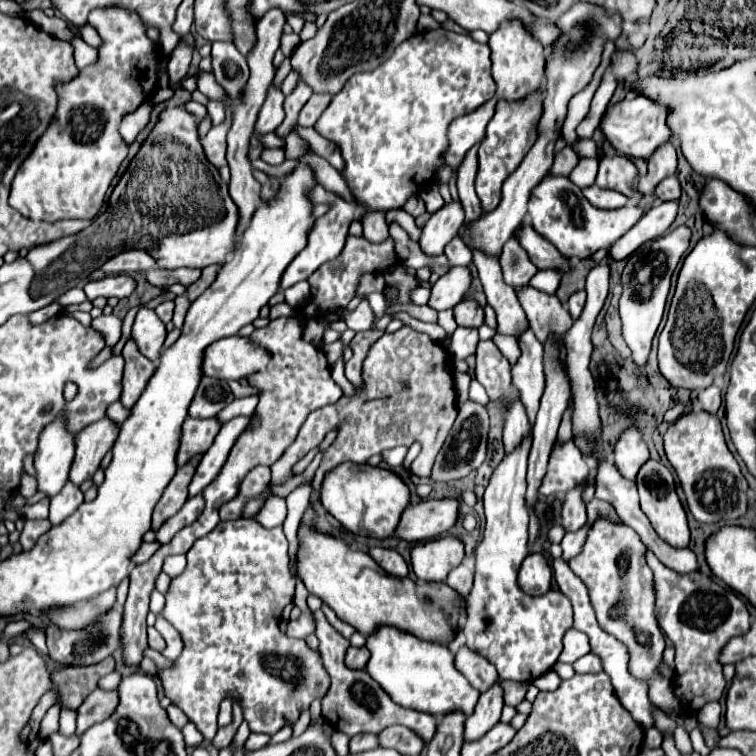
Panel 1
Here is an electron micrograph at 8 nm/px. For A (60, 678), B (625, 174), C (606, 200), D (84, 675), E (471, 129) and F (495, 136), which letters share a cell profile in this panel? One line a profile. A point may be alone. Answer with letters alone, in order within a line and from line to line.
A D
B
C
E
F

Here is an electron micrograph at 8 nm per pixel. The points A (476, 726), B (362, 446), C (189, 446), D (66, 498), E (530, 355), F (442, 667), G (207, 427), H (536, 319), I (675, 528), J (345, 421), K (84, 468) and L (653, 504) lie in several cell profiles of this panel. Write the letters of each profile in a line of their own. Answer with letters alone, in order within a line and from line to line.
A
B J
C G
D
E
F
H
I L
K

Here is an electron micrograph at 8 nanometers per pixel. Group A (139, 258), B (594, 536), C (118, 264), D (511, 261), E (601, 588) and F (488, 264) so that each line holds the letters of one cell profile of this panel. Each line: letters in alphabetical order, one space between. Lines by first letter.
A C
B E
D
F

